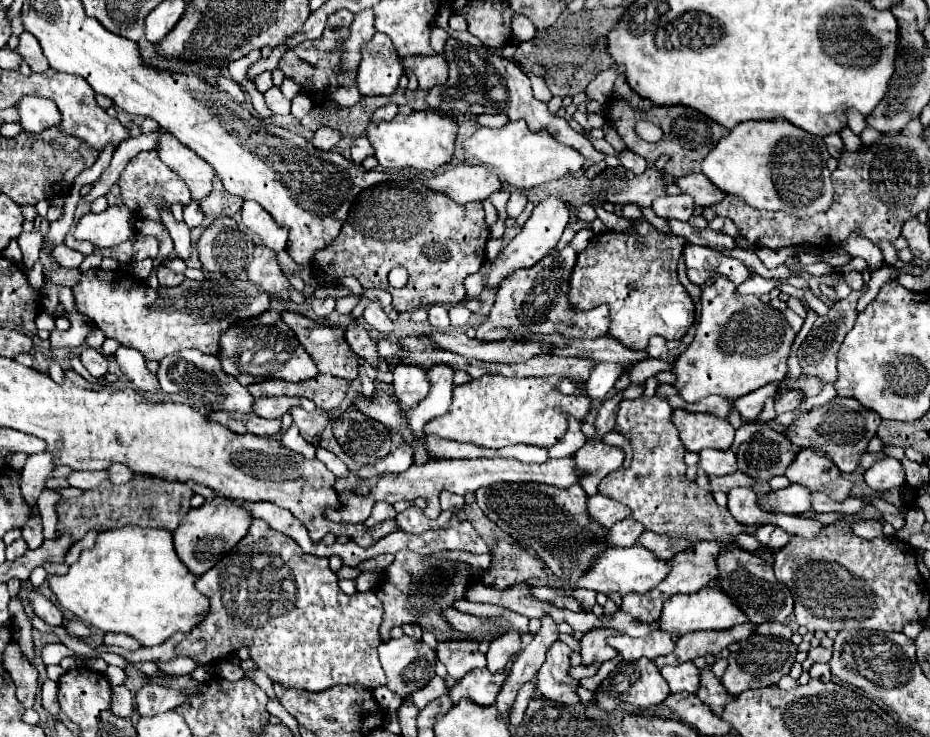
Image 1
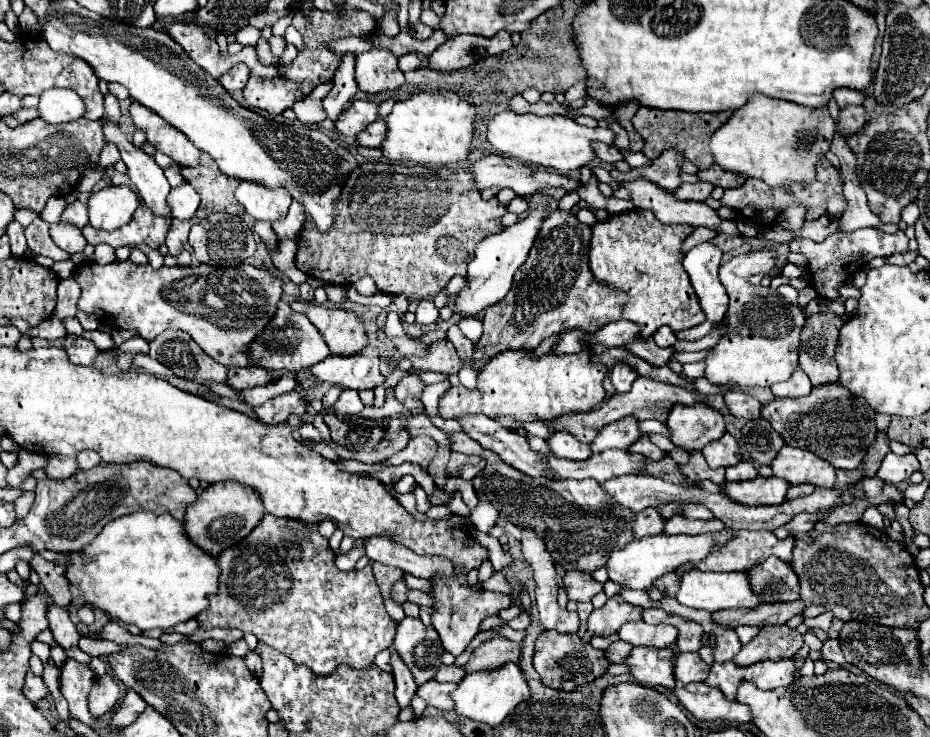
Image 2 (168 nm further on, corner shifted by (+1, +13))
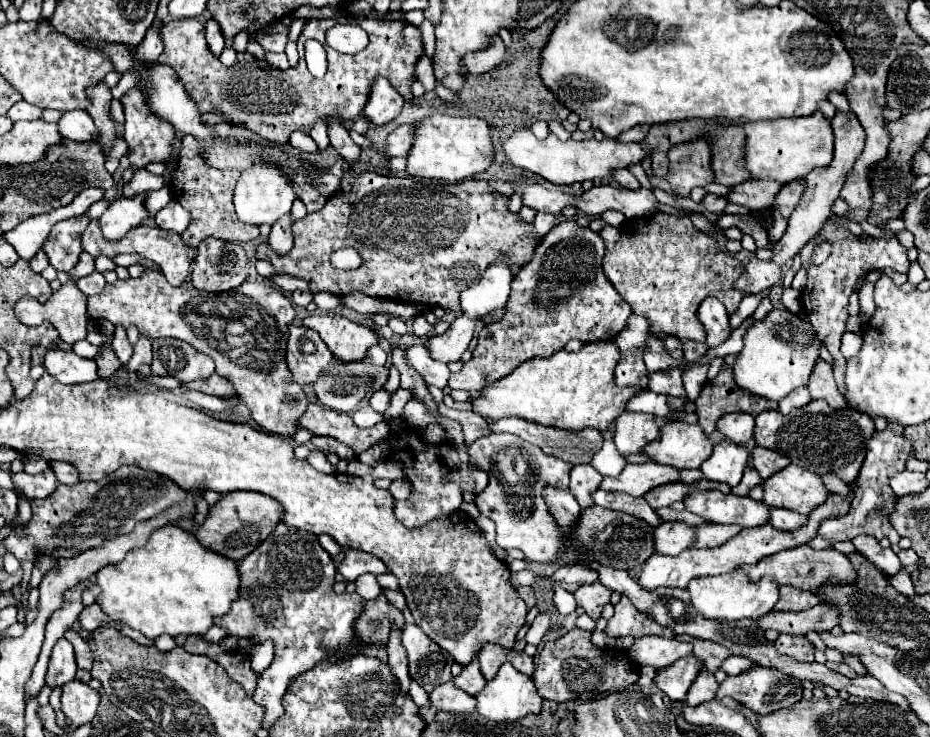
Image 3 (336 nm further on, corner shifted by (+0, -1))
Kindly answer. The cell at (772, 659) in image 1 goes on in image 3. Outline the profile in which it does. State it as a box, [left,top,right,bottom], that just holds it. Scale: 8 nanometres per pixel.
[774,634,814,662]

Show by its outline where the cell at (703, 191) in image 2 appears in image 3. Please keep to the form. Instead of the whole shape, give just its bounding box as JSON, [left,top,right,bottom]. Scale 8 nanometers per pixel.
[700,194,728,212]

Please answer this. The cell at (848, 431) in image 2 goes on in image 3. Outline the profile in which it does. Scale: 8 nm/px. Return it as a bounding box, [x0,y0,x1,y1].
[754,400,876,482]

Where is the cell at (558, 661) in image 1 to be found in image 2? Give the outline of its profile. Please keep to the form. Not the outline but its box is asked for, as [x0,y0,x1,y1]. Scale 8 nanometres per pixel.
[533,630,609,692]

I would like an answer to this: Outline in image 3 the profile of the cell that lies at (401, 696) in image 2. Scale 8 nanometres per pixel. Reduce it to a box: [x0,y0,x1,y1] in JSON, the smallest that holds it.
[388,624,410,692]

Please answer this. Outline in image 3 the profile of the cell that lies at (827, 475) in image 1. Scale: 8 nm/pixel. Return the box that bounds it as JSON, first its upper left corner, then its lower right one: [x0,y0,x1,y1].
[762,464,828,514]

